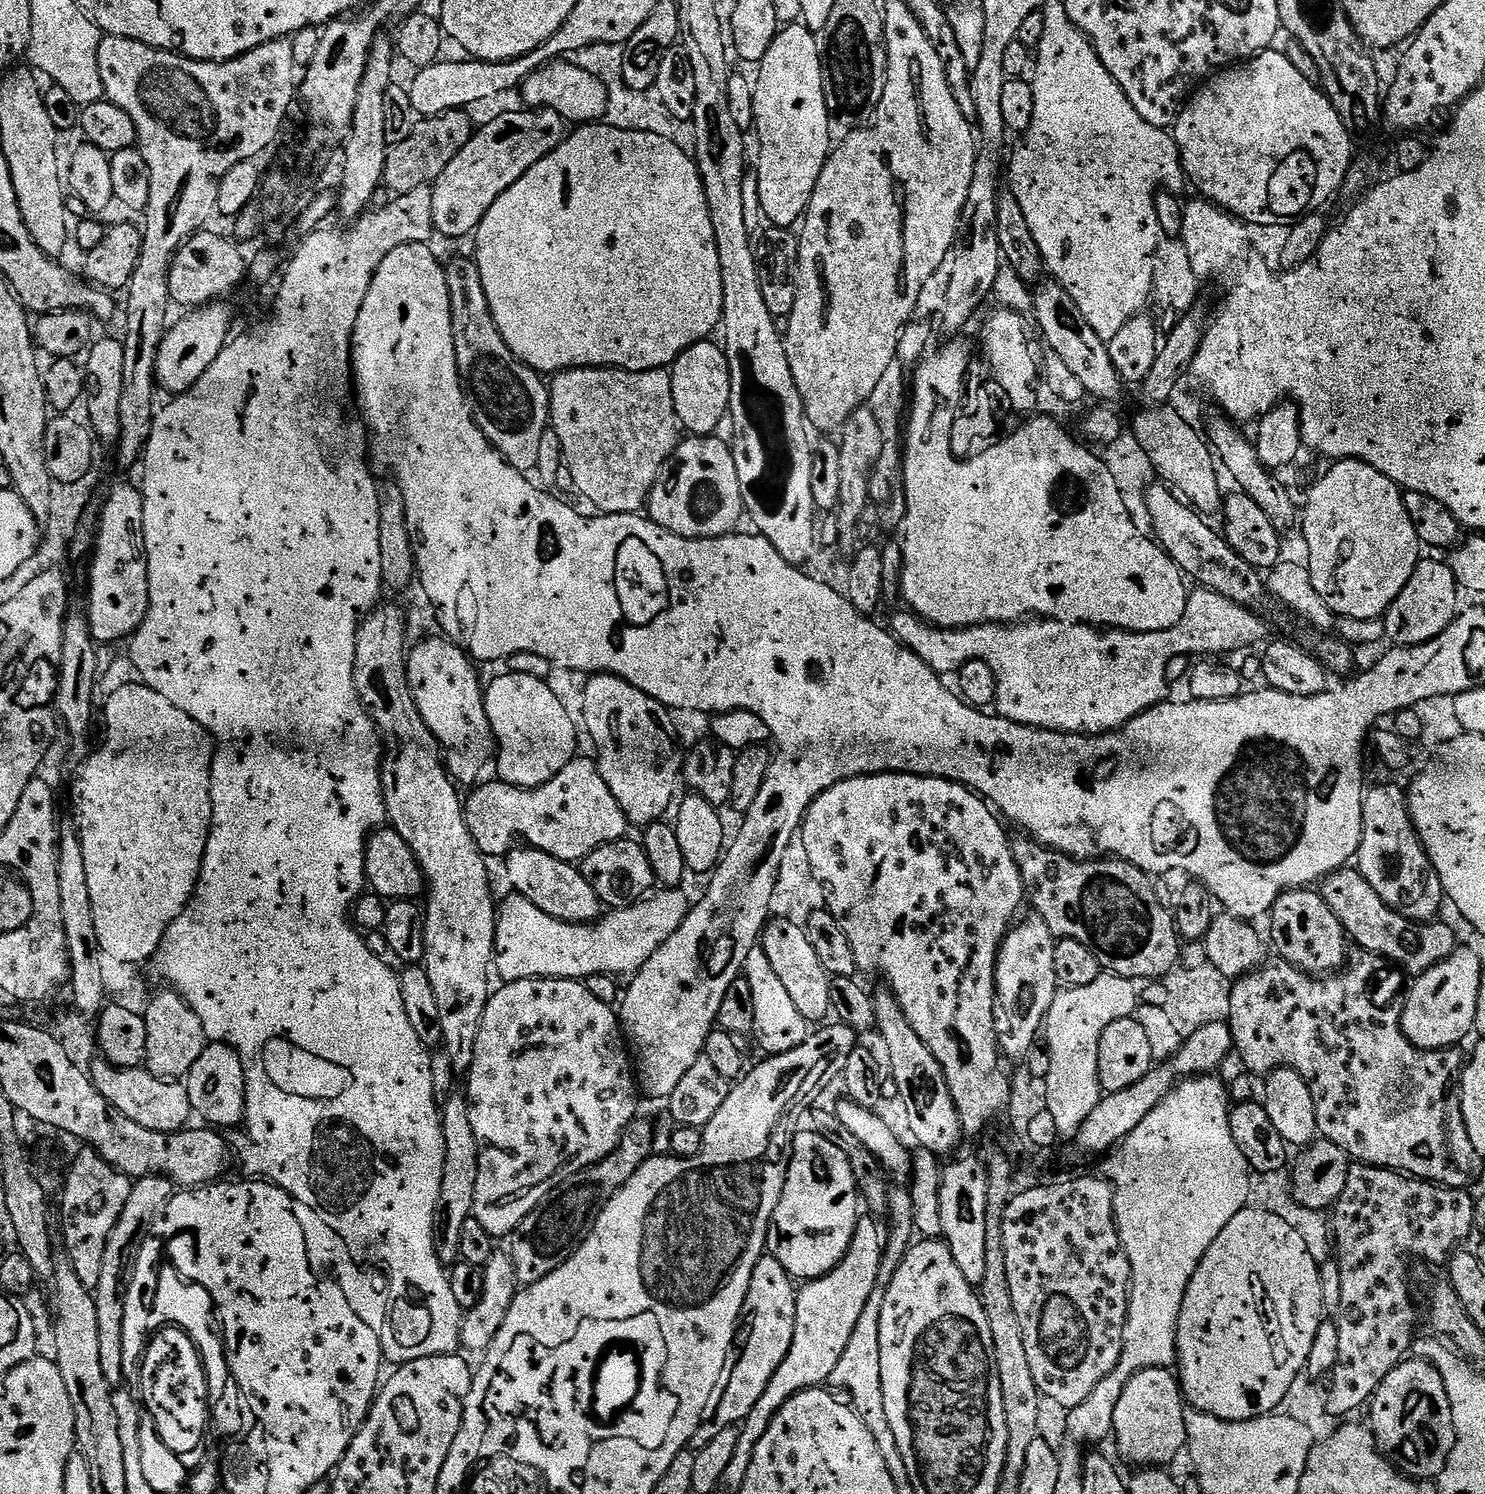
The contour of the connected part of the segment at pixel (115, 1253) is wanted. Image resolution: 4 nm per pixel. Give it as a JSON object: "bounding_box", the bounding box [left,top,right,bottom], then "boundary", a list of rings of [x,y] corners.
{"bounding_box":[94,1176,174,1386],"boundary":[[[148,1176],[137,1179],[130,1190],[130,1198],[126,1198],[126,1206],[122,1210],[120,1220],[116,1223],[116,1229],[112,1231],[112,1237],[106,1250],[106,1262],[102,1262],[102,1278],[98,1278],[98,1286],[94,1289],[96,1305],[98,1306],[98,1351],[102,1357],[102,1374],[106,1374],[108,1383],[120,1386],[124,1380],[124,1355],[126,1349],[122,1330],[124,1329],[124,1315],[126,1314],[126,1302],[124,1296],[128,1293],[128,1281],[136,1267],[136,1260],[140,1257],[142,1246],[148,1241],[150,1226],[154,1226],[160,1219],[164,1205],[170,1203],[174,1195],[174,1185],[164,1176]]]}

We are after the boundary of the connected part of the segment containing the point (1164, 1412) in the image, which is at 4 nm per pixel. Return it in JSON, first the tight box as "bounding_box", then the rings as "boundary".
{"bounding_box":[1114,1368,1188,1466],"boundary":[[[1166,1368],[1142,1370],[1126,1382],[1122,1398],[1114,1409],[1114,1441],[1120,1456],[1132,1466],[1168,1466],[1185,1451],[1188,1442],[1186,1430],[1186,1401],[1180,1390],[1175,1371]]]}

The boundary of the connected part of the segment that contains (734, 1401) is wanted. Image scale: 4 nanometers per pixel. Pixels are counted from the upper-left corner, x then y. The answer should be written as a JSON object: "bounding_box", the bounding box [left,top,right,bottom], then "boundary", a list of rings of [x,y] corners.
{"bounding_box":[691,1254,797,1449],"boundary":[[[770,1254],[761,1256],[760,1261],[754,1266],[754,1274],[750,1274],[750,1290],[746,1294],[746,1302],[742,1306],[736,1330],[736,1353],[731,1361],[730,1371],[723,1381],[714,1411],[694,1434],[691,1443],[693,1449],[707,1446],[716,1435],[722,1434],[722,1430],[743,1424],[744,1419],[754,1410],[754,1406],[758,1406],[758,1398],[766,1394],[766,1386],[770,1386],[786,1354],[790,1354],[796,1321],[797,1291],[792,1275],[784,1269],[782,1262],[778,1262]]]}

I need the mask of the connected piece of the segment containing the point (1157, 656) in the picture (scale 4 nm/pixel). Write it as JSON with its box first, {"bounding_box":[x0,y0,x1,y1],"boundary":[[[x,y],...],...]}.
{"bounding_box":[890,587,1264,736],"boundary":[[[1202,587],[1189,595],[1184,617],[1173,628],[1161,632],[1101,630],[1090,624],[1068,624],[1065,620],[1043,618],[1029,618],[1014,624],[979,624],[973,628],[937,628],[915,614],[904,612],[893,614],[890,631],[900,643],[918,654],[926,666],[941,674],[956,674],[967,663],[975,660],[985,663],[997,680],[994,708],[999,715],[1031,728],[1079,736],[1115,732],[1155,704],[1165,703],[1167,696],[1164,695],[1170,688],[1166,666],[1170,666],[1172,659],[1179,656],[1212,658],[1215,652],[1240,652],[1264,636],[1264,624],[1253,609],[1238,606],[1238,602],[1230,602],[1230,598],[1222,598],[1222,594]]]}

